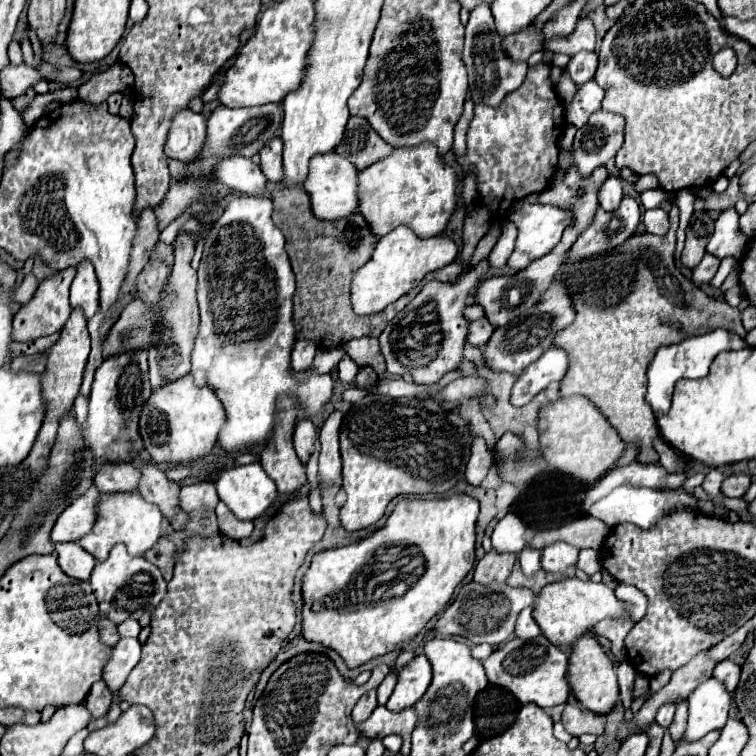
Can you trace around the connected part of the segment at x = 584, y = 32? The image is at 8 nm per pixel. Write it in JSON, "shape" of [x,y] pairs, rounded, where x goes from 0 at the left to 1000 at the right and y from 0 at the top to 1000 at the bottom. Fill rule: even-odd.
{"shape":[[[767,24],[759,42],[751,50],[728,50],[720,56],[720,63],[728,69],[743,69],[759,74],[767,66],[788,66],[788,37],[780,24]]]}

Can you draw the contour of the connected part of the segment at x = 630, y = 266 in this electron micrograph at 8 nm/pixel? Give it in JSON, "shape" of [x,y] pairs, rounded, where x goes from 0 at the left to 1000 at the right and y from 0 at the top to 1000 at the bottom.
{"shape":[[[884,259],[884,267],[892,272],[886,278],[886,307],[881,312],[860,312],[860,310],[839,310],[820,328],[810,328],[786,344],[765,347],[762,352],[751,352],[751,339],[746,352],[738,357],[735,370],[746,370],[751,386],[757,392],[757,402],[762,410],[762,421],[746,437],[733,442],[730,455],[751,463],[751,492],[741,505],[741,524],[772,524],[778,526],[799,553],[815,566],[820,579],[828,587],[844,587],[844,611],[849,614],[870,614],[870,601],[862,593],[862,582],[870,577],[868,553],[854,532],[854,489],[862,468],[870,458],[881,458],[889,452],[899,452],[910,444],[931,442],[947,437],[950,431],[958,437],[971,437],[979,447],[987,447],[987,437],[979,426],[979,410],[968,407],[960,397],[937,394],[915,370],[905,368],[902,360],[892,352],[892,328],[894,328],[894,304],[897,304],[897,272],[892,270],[892,259]]]}

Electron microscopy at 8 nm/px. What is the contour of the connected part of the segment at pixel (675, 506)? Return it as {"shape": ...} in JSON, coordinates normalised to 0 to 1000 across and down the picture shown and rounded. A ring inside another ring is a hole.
{"shape":[[[820,643],[810,648],[804,656],[791,661],[778,672],[778,680],[796,688],[804,698],[812,698],[820,690],[836,690],[852,701],[868,693],[868,685],[876,680],[889,680],[894,675],[918,675],[918,656],[907,648],[862,648],[862,646],[839,646],[839,643]]]}

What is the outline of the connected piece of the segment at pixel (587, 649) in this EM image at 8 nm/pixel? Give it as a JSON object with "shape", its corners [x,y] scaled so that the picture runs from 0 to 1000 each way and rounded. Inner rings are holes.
{"shape":[[[770,841],[757,852],[749,897],[757,910],[757,918],[767,931],[772,931],[772,937],[780,937],[783,942],[791,942],[791,944],[804,944],[815,934],[815,926],[820,921],[815,884],[807,876],[807,870],[799,865],[796,854],[786,841]]]}

